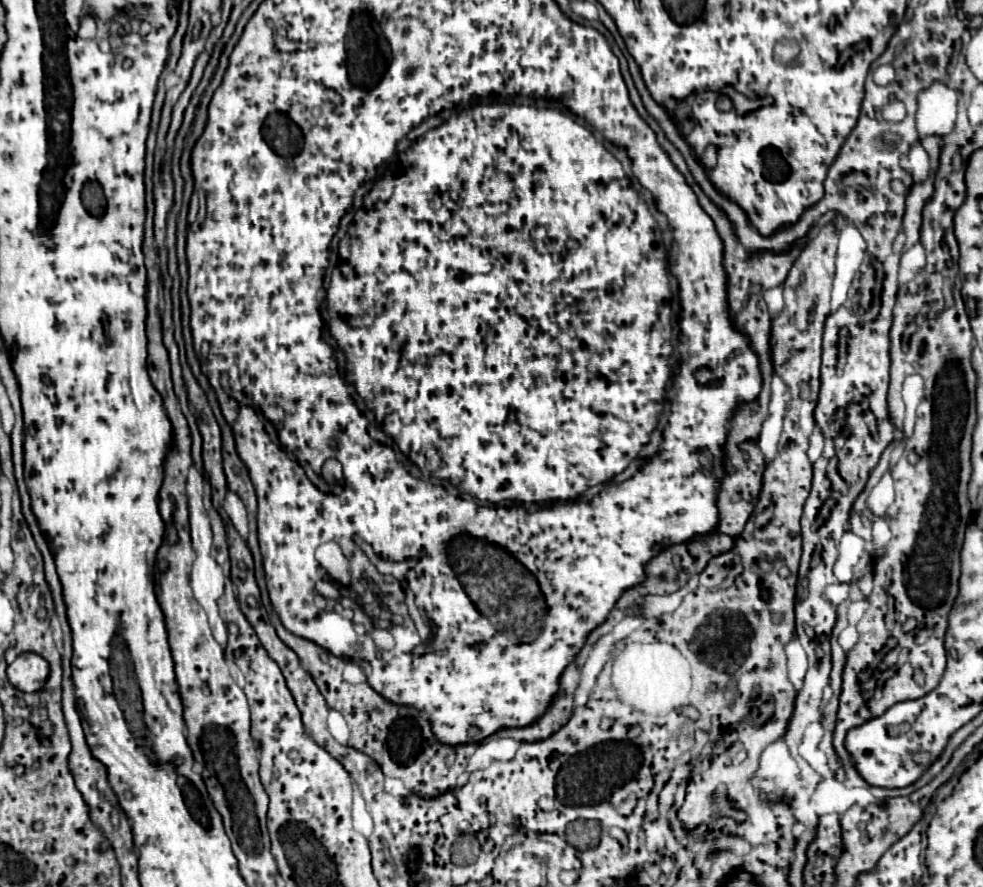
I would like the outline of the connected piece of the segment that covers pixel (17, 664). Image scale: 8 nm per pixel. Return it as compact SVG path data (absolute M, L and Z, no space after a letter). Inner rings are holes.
M22 653L8 665L8 679L20 691L40 691L48 679L48 661L36 653Z

